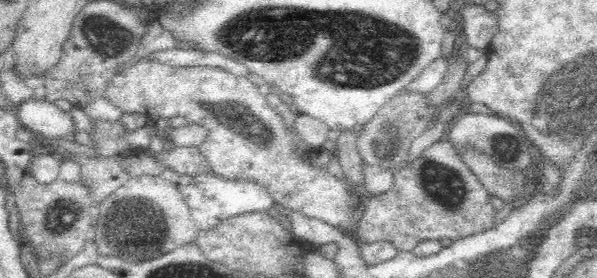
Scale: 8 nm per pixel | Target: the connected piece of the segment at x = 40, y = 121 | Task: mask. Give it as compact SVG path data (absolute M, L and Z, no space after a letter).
M27 101L17 109L21 127L29 129L35 137L43 139L61 139L75 143L75 127L71 111L63 111L47 101Z

